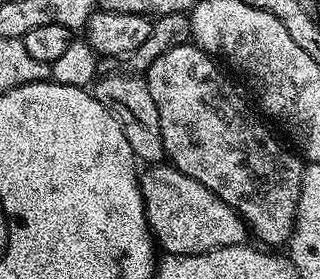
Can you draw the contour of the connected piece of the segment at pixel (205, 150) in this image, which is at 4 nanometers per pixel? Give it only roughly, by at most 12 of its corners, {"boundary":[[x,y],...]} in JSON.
{"boundary":[[208,52],[149,65],[170,166],[260,244],[295,231],[304,160]]}

